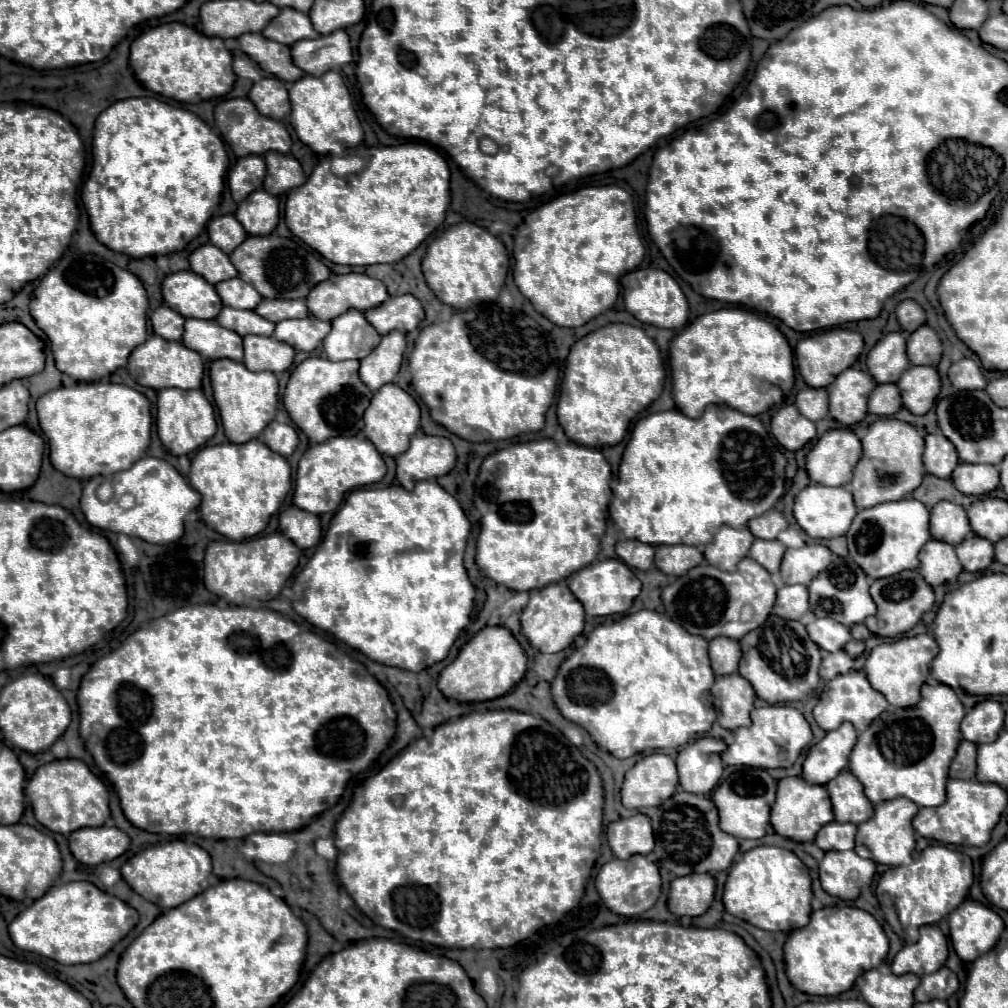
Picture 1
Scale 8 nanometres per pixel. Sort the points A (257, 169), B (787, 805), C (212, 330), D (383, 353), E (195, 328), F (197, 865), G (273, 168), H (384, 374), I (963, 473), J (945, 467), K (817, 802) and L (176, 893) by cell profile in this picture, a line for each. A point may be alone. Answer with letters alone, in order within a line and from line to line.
A
B K
C E
D H
F L
G
I
J

